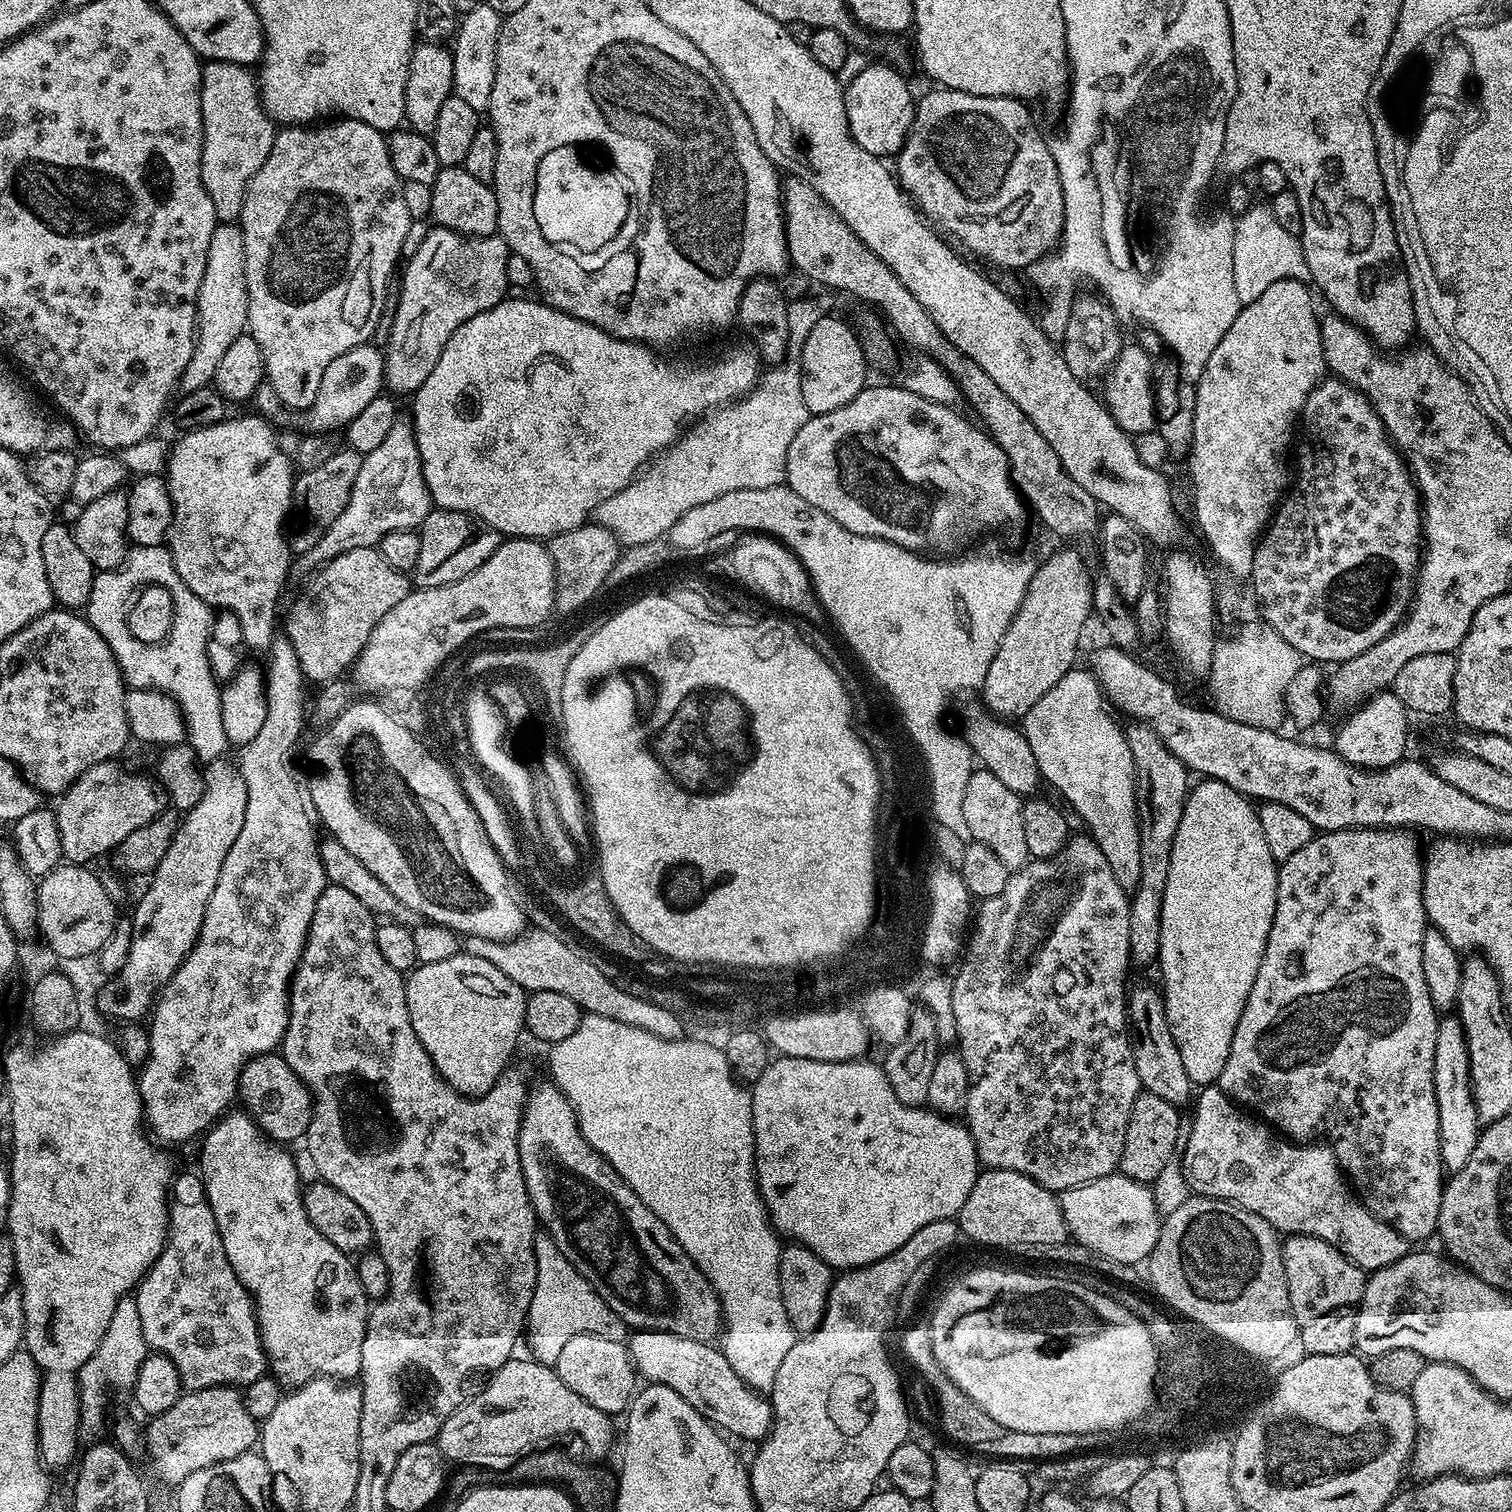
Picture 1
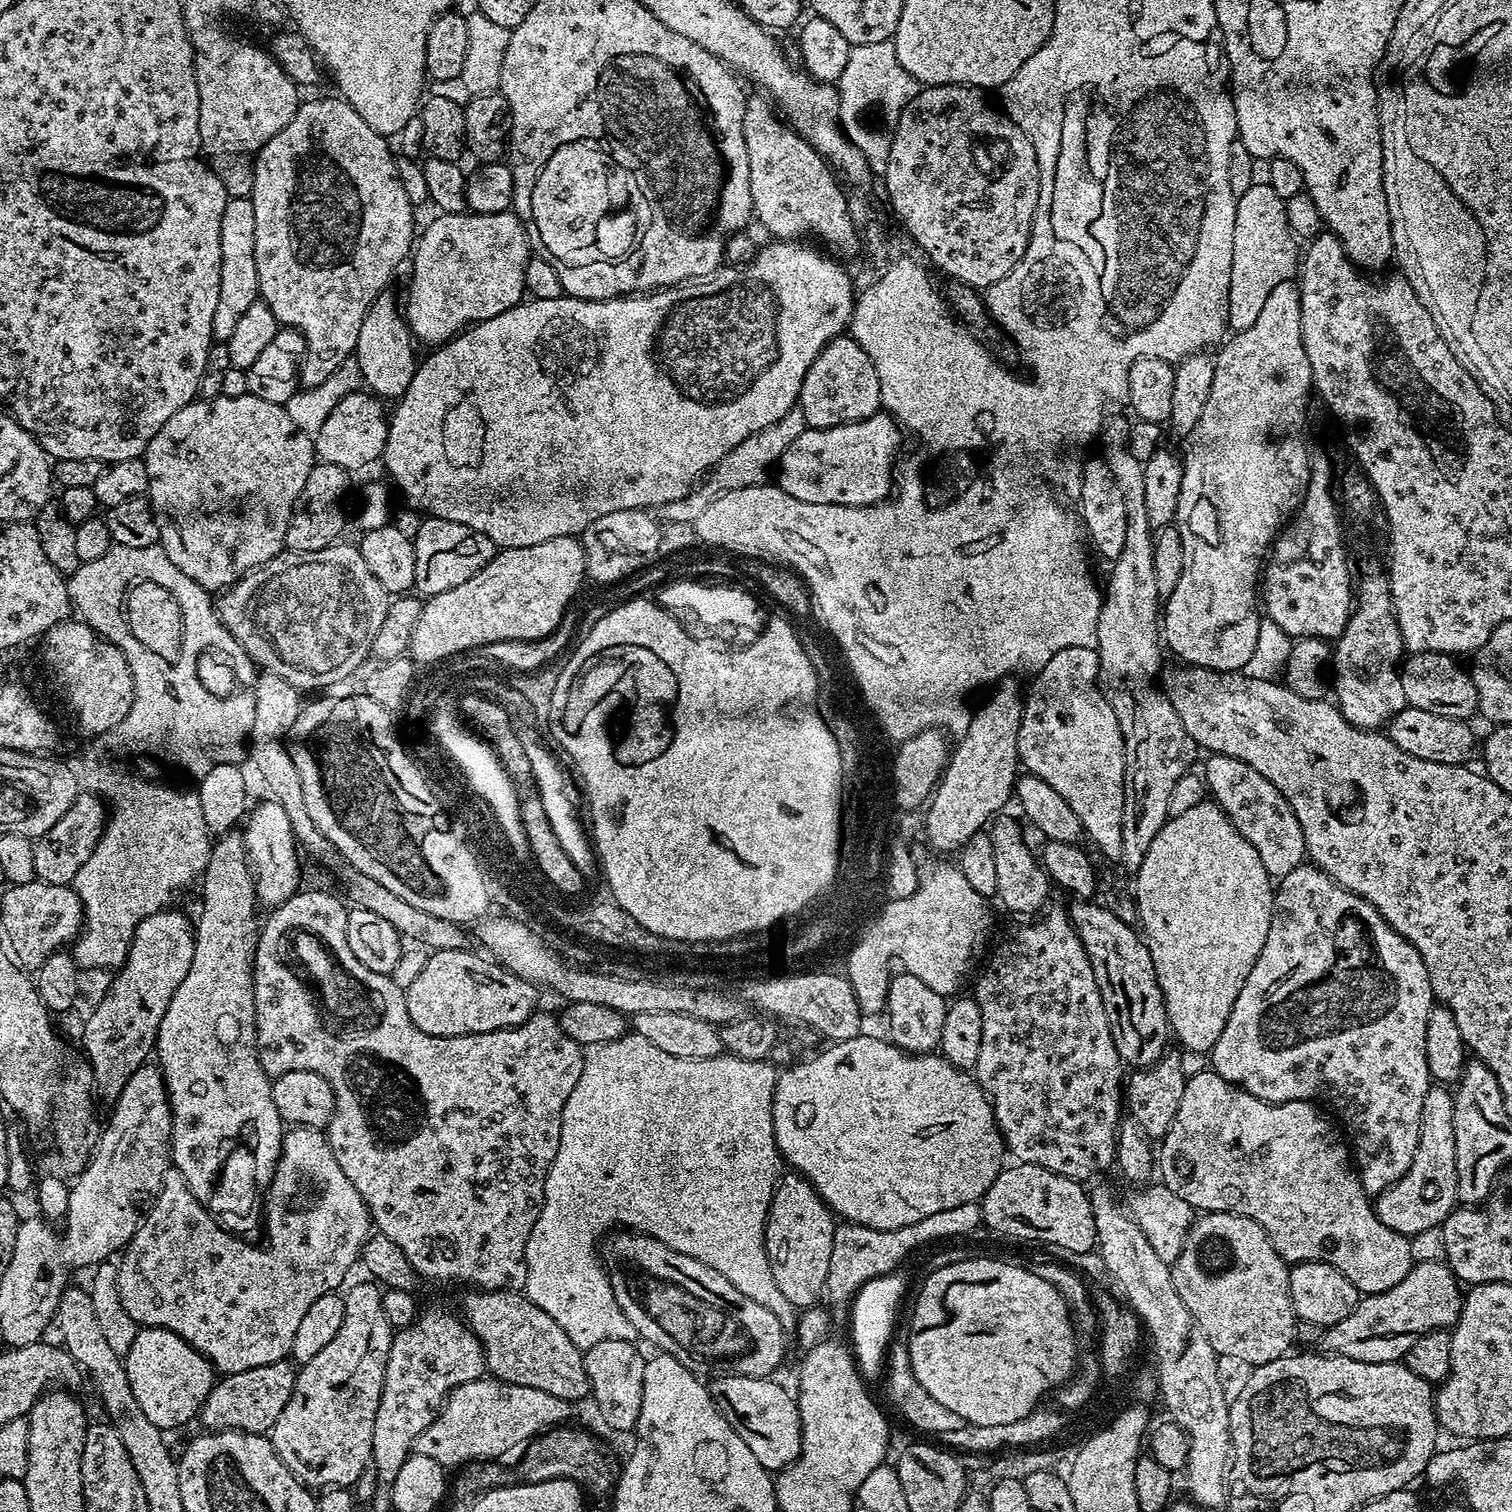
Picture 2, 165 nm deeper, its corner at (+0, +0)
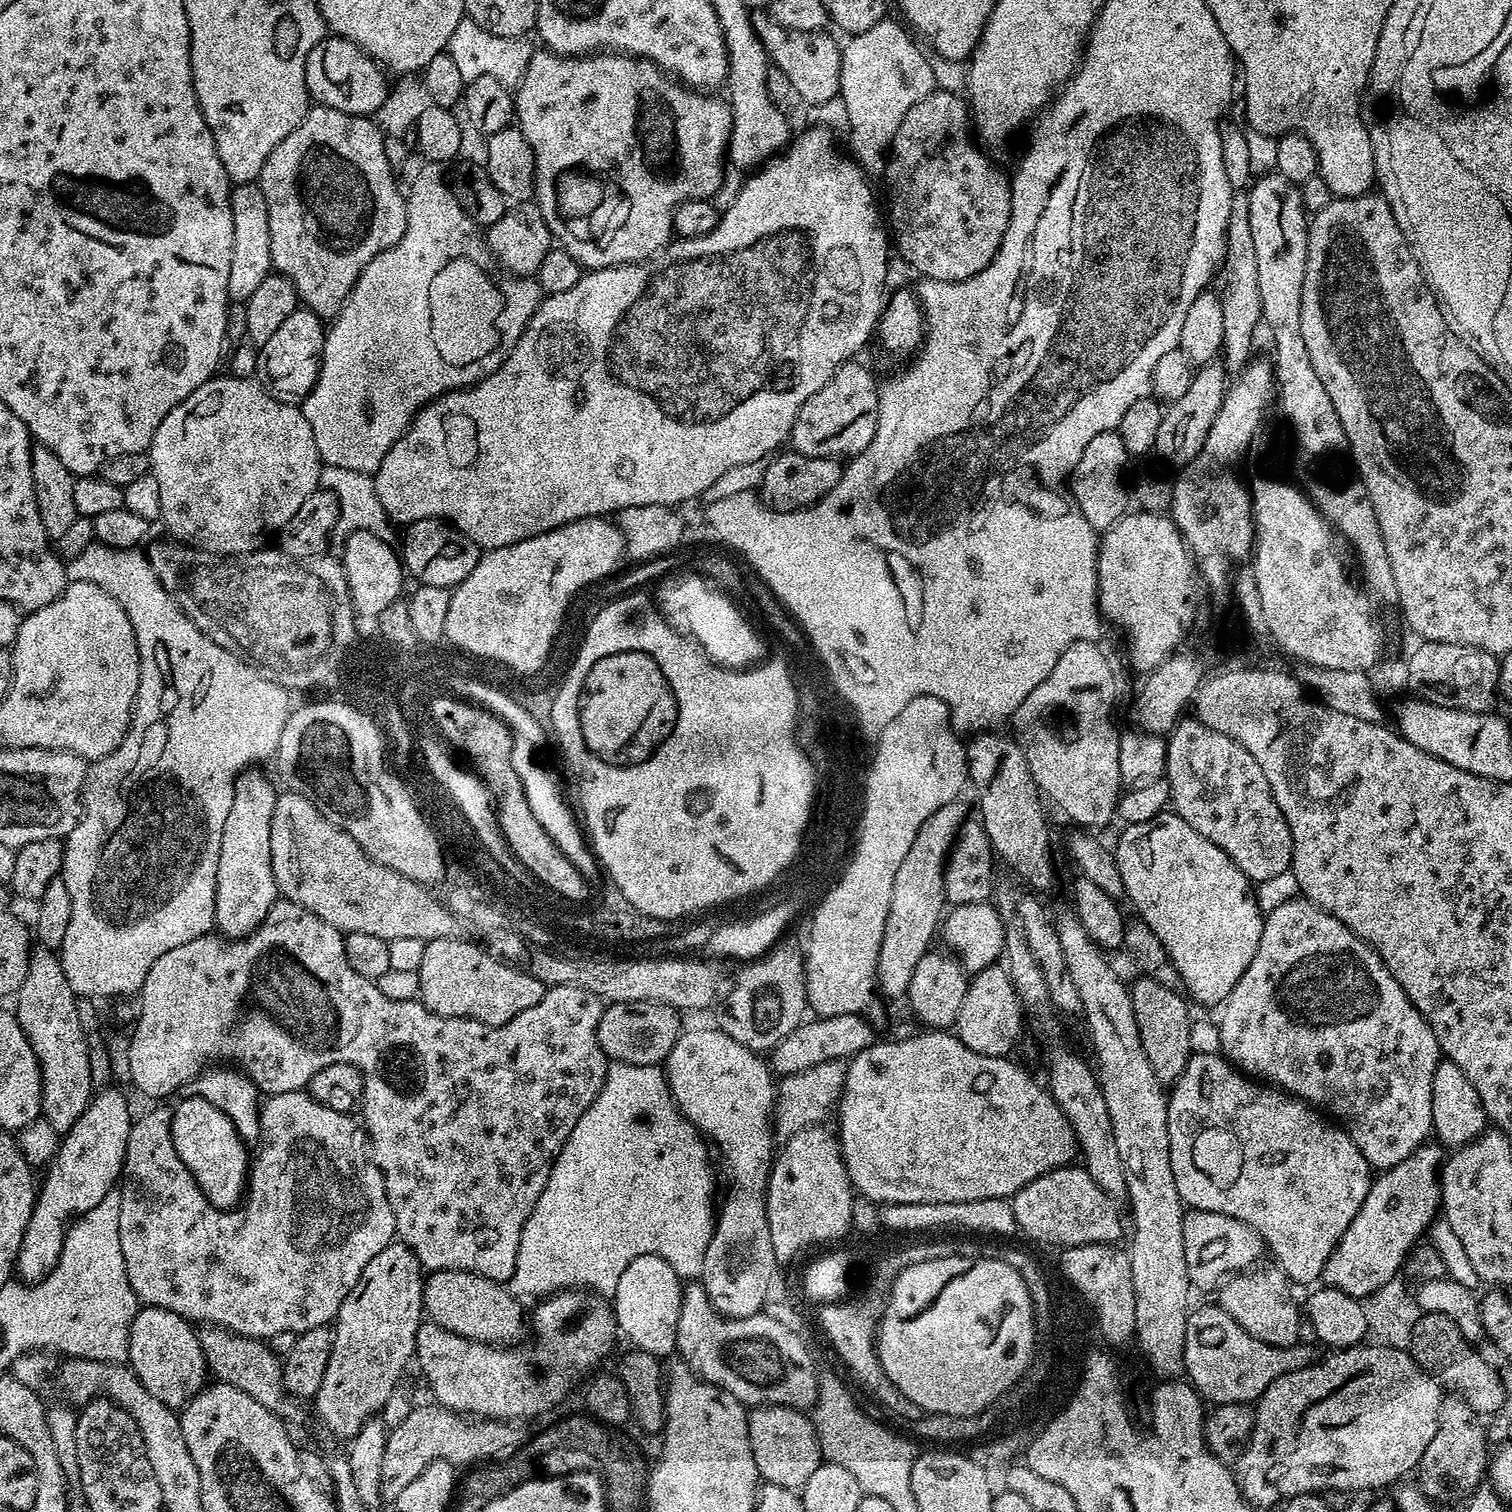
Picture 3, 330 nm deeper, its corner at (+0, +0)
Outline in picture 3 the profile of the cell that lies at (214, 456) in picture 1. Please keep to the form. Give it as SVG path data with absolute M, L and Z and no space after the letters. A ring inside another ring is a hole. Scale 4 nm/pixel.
M220 374L206 381L190 398L186 398L158 426L154 434L152 444L148 450L148 463L150 474L158 478L158 495L162 501L160 520L168 527L167 535L173 541L187 544L190 548L200 548L203 552L213 552L216 556L241 556L247 552L257 551L269 543L268 536L275 537L281 528L298 514L298 506L310 498L319 488L319 474L322 461L318 454L318 446L314 442L314 430L310 430L310 422L306 422L303 411L297 405L283 404L278 398L274 398L255 378L238 378L229 374Z

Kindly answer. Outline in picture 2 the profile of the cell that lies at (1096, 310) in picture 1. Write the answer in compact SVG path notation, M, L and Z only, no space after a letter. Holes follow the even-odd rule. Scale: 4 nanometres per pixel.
M1109 415L1105 419L1098 437L1098 444L1104 447L1102 459L1110 468L1110 475L1122 493L1122 506L1126 509L1126 539L1122 545L1122 554L1111 561L1112 573L1108 576L1108 585L1103 585L1100 613L1098 614L1098 642L1095 650L1098 654L1100 669L1096 681L1100 683L1100 692L1106 702L1114 710L1118 718L1118 726L1122 730L1124 743L1124 813L1122 814L1122 854L1121 865L1129 868L1129 873L1135 874L1142 866L1142 858L1146 858L1146 850L1150 850L1150 842L1154 834L1162 830L1168 821L1172 804L1172 791L1176 783L1188 772L1192 759L1198 753L1198 745L1186 734L1186 726L1182 726L1182 718L1170 706L1164 695L1158 677L1162 672L1160 664L1160 648L1162 652L1162 628L1158 623L1158 586L1154 582L1154 558L1152 557L1153 529L1148 525L1145 507L1145 479L1143 463L1128 449L1128 430L1130 420L1124 416Z

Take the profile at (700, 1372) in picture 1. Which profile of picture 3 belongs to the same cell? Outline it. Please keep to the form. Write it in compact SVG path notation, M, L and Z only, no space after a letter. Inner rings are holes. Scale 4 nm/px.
M761 1404L753 1407L748 1412L748 1441L750 1450L754 1454L754 1466L764 1484L800 1490L810 1478L810 1474L813 1474L822 1463L816 1427L813 1426L811 1419L798 1408L787 1408L781 1404Z

